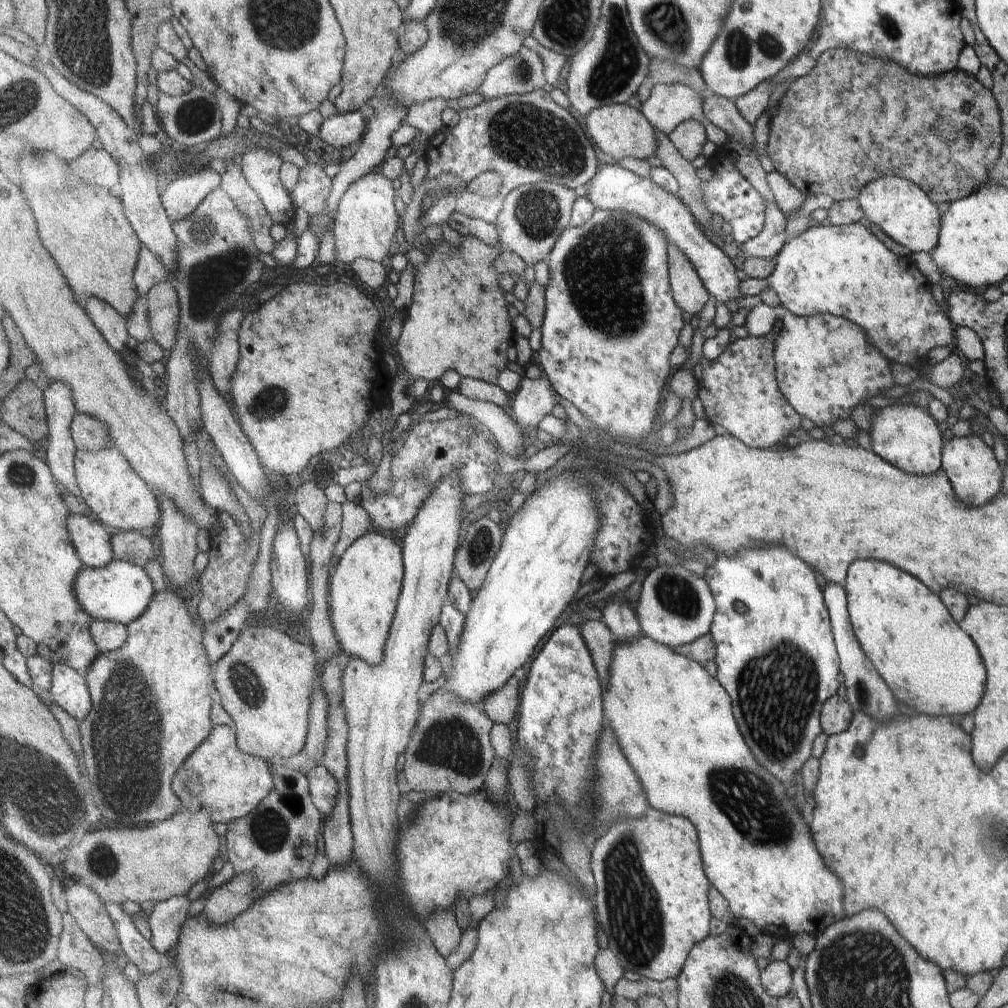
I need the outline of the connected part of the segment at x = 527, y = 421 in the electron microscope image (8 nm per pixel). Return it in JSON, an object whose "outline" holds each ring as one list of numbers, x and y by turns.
{"outline":[[544,371,536,379,524,378,513,401,513,416,517,424,523,429,538,428,552,414,560,397]]}

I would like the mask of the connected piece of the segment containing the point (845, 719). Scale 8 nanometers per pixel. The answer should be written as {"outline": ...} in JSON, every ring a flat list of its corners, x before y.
{"outline":[[836,694,830,696,819,710,821,732,829,736,847,730,852,714,852,708,843,697]]}

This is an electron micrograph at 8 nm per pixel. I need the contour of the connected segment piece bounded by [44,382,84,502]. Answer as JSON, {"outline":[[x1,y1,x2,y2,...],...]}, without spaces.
{"outline":[[53,382,53,384,44,391,44,402,50,430,48,440,49,448,45,452,46,461,56,480,65,486,69,494,73,494,78,501,84,502,76,475,75,462,78,449,76,448,76,442,73,438,72,424,78,410,76,407,76,400,73,398,71,386,67,386,65,382]]}

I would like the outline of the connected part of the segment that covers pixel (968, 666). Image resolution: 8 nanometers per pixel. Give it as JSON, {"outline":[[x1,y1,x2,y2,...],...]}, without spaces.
{"outline":[[855,560,846,570,843,590,849,624,865,658,874,666,895,701,924,715,961,718,979,704,985,682,985,668,973,642,957,628,939,598,913,576,877,560]]}

